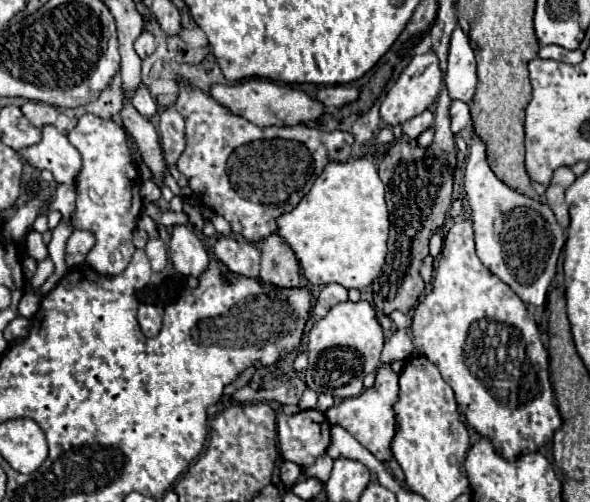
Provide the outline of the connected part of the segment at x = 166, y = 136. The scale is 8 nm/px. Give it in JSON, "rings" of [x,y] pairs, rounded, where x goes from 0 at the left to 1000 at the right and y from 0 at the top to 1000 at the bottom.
{"rings":[[[285,213],[271,229],[268,263],[275,297],[278,297],[278,317],[281,317],[285,331],[295,329],[302,321],[302,313],[315,297],[312,237],[308,237],[308,229],[295,213]]]}

